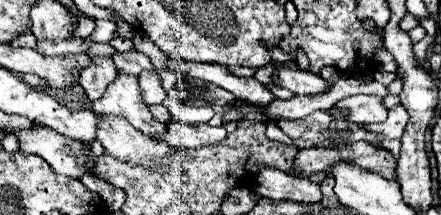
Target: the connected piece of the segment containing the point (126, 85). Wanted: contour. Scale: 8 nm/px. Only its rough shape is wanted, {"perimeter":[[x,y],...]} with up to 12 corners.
{"perimeter":[[117,74],[95,112],[129,120],[139,132],[159,136],[135,76]]}

